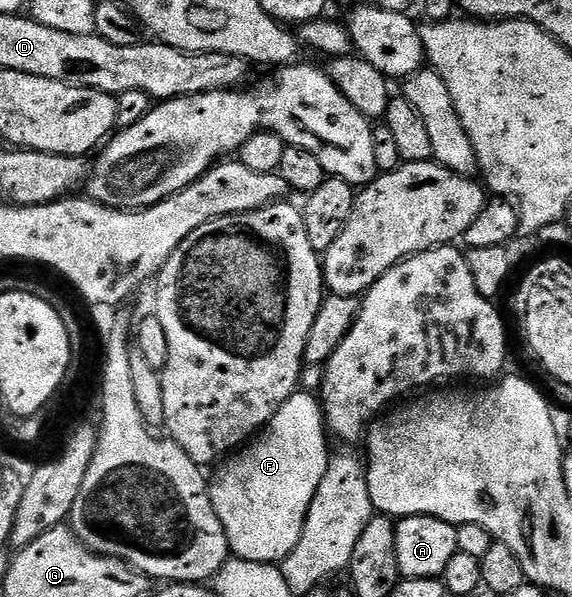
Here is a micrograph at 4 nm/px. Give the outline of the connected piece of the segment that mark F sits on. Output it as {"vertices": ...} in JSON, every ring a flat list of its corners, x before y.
{"vertices":[[304,390,294,392,291,398,287,398,287,402,283,402,283,406,279,406,279,410,271,418,271,422,265,425,252,440,248,441,240,450,234,451,232,455,224,461,225,468,218,467,216,469,217,477,212,477,211,487,209,488,209,497,213,499,213,505,217,511,217,516,221,520,221,524,225,528,225,532,229,535,229,546,232,555,239,560,250,560,251,562,263,562,264,564,277,564,285,560,291,554,291,550,295,550,295,546,299,542,299,538,305,529,307,516,311,510,311,504,315,498,315,494,319,490,319,486,323,482,323,478,329,469,331,459,331,451,329,452,329,440,327,429,325,427,325,409,321,407,320,399,316,395,313,396]]}

